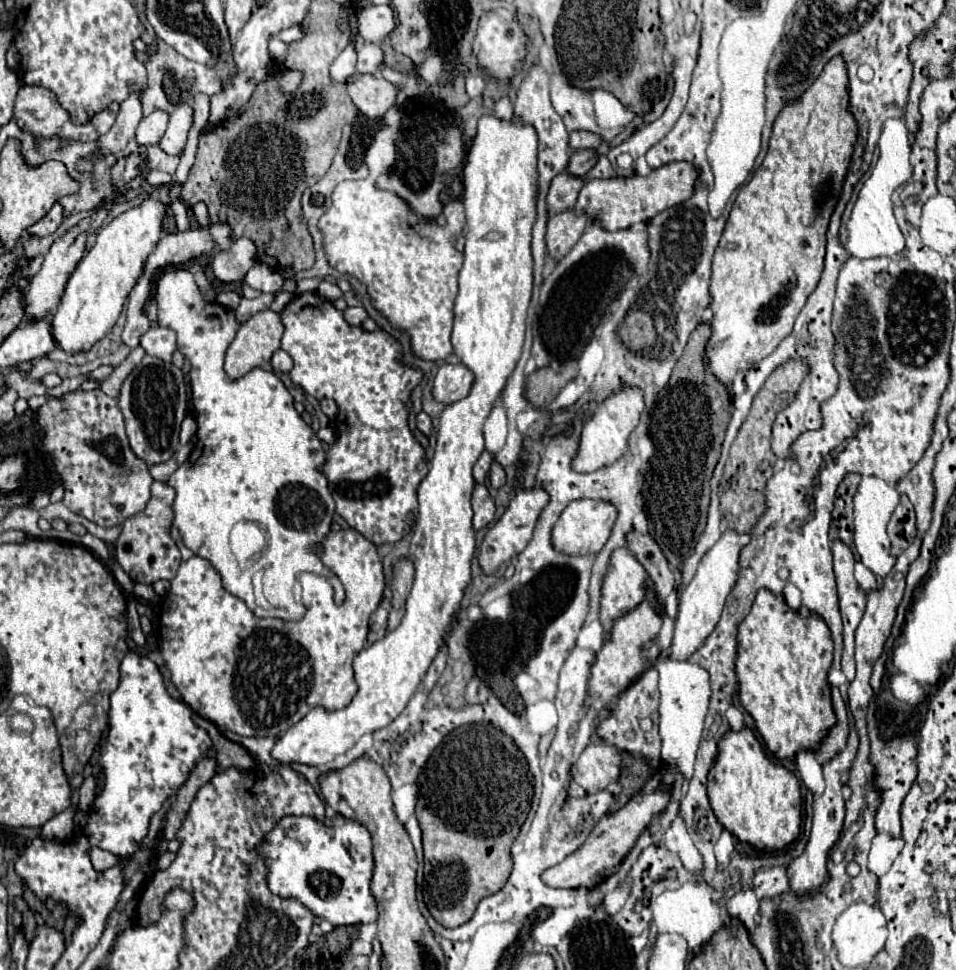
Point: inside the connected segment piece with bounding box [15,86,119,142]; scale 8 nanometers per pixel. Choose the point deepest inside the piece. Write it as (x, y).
(36, 108)

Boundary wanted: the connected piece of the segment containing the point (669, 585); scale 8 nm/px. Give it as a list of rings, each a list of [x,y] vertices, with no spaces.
[[[629,530],[625,534],[625,540],[627,540],[627,546],[633,550],[635,558],[643,564],[643,568],[647,570],[647,574],[655,582],[659,602],[663,606],[665,598],[675,588],[675,578],[667,566],[667,560],[663,556],[659,544],[649,534],[641,534],[637,530]]]

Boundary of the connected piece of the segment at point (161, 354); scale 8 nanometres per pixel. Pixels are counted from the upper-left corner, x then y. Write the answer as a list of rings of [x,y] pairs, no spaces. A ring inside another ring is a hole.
[[[161,326],[149,328],[141,336],[139,346],[145,350],[145,354],[155,356],[155,358],[161,358],[165,362],[171,362],[171,356],[177,350],[175,332],[173,330],[167,330],[167,328],[161,328]]]

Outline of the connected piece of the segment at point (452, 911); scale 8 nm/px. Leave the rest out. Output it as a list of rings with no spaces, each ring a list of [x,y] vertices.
[[[467,724],[447,734],[419,778],[415,816],[423,832],[423,900],[445,928],[465,924],[477,904],[499,892],[511,874],[511,844],[527,818],[533,778],[517,746],[491,724]]]

